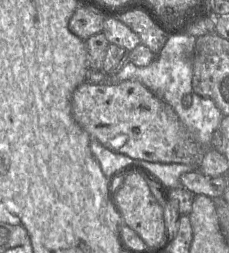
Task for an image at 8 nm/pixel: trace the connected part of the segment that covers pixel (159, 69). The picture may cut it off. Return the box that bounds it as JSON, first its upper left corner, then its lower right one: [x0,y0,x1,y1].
[107,30,196,112]

